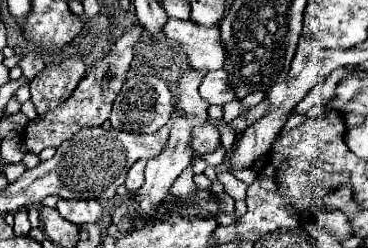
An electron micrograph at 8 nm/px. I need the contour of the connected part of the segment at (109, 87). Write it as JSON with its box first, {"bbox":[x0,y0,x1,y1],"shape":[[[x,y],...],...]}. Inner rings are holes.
{"bbox":[25,24,143,154],"shape":[[[133,24],[127,32],[123,32],[121,40],[115,42],[113,50],[99,62],[95,62],[93,70],[79,82],[79,86],[75,88],[73,96],[63,102],[57,110],[47,112],[39,122],[29,122],[25,126],[25,144],[31,152],[39,154],[43,148],[57,148],[63,140],[71,138],[73,134],[77,134],[81,128],[85,126],[101,126],[105,120],[109,120],[111,114],[111,104],[117,98],[123,82],[125,82],[125,74],[129,70],[129,64],[133,60],[133,46],[137,44],[137,40],[141,38],[143,28],[139,24]]]}

